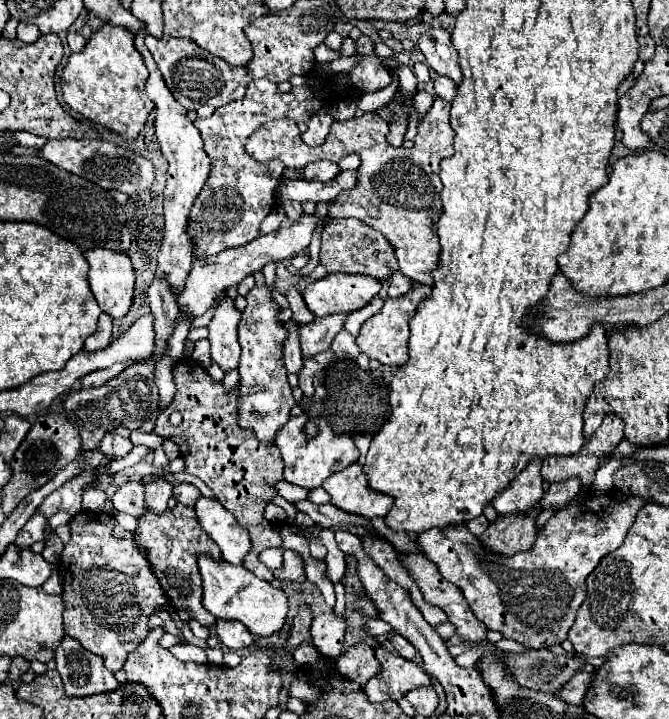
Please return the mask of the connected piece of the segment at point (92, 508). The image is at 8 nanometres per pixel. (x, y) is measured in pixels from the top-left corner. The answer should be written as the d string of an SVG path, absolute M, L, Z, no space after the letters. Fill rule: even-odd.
M92 488L92 490L86 490L86 492L84 492L82 508L84 508L86 512L98 512L98 510L102 510L104 502L106 502L106 494L104 494L102 490Z

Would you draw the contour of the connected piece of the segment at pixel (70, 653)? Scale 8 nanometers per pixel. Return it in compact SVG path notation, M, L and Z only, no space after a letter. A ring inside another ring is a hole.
M64 638L56 650L56 668L62 676L66 694L84 698L92 694L114 692L120 688L120 682L110 670L104 668L100 656L84 650L76 640Z

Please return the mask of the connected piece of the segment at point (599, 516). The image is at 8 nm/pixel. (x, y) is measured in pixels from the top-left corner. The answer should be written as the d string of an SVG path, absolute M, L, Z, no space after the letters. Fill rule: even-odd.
M610 490L606 494L584 494L576 500L568 510L556 512L544 530L538 532L538 538L532 550L524 554L516 554L516 558L492 558L492 554L484 554L480 546L476 546L478 538L466 530L466 526L458 526L456 530L426 530L418 536L418 544L424 554L438 566L440 574L456 584L474 616L488 628L500 632L504 638L514 640L526 648L550 648L562 644L568 636L568 630L574 624L576 612L586 598L586 578L600 564L600 560L616 550L630 530L638 510L646 504L646 500L636 498L632 494L624 494L620 490Z

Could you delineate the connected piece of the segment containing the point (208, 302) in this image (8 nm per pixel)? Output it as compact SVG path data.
M302 214L300 220L286 218L276 232L270 232L266 236L258 236L258 238L254 238L252 242L248 242L244 246L222 250L220 254L210 256L206 260L196 260L192 264L192 270L190 270L188 278L186 278L186 286L180 292L180 298L176 298L178 300L180 314L186 316L186 318L190 318L190 320L194 320L194 318L202 316L212 306L212 302L216 300L216 296L224 288L242 282L248 274L260 270L268 262L280 262L284 258L292 258L294 254L300 254L302 250L306 250L310 246L310 240L312 240L314 230L320 228L320 226L324 226L324 224L328 224L328 220L330 218L326 218L324 222L318 222L316 214L310 214L310 216L308 214Z

